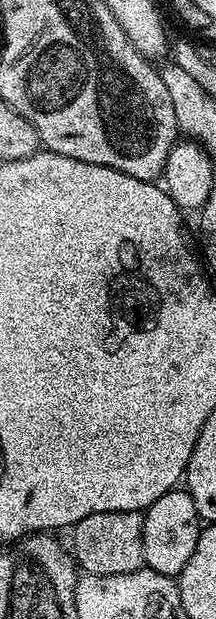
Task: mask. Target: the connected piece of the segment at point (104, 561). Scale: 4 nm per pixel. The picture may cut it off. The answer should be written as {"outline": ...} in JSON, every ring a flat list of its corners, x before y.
{"outline":[[103,512,90,514,90,518,82,518,82,522,72,525,70,529,70,551,77,569,90,576,109,576,130,574,145,567,142,554,143,525,144,517,138,512]]}

